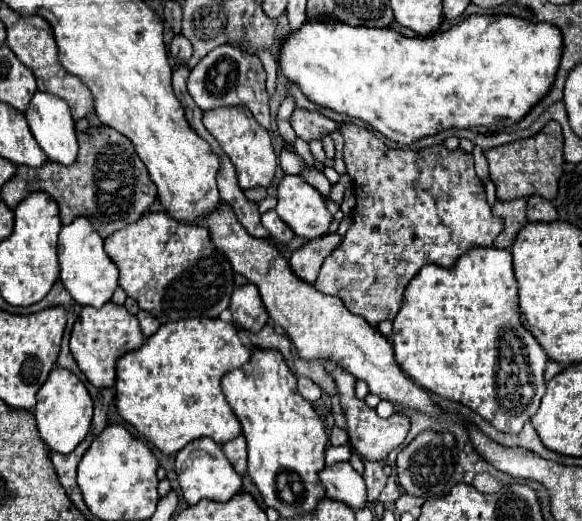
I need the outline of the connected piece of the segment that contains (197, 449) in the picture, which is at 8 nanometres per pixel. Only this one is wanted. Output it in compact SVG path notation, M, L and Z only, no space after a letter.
M200 437L196 441L190 441L182 451L176 453L176 473L182 495L188 505L196 505L202 499L228 501L242 489L242 477L224 457L220 445L214 443L210 437Z

